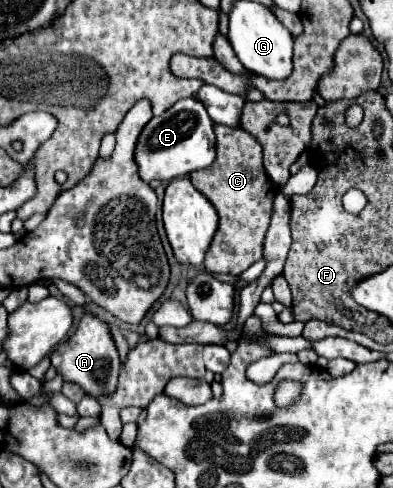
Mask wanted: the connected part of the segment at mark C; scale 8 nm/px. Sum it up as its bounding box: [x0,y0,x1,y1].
[191,124,279,276]

